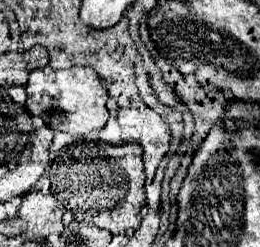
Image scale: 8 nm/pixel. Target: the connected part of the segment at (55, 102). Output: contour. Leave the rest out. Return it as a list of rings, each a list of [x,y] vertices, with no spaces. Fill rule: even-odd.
[[[71,66],[67,70],[33,70],[27,82],[27,102],[29,114],[37,114],[53,130],[69,132],[75,136],[85,136],[93,130],[101,130],[107,124],[109,92],[93,68]]]

